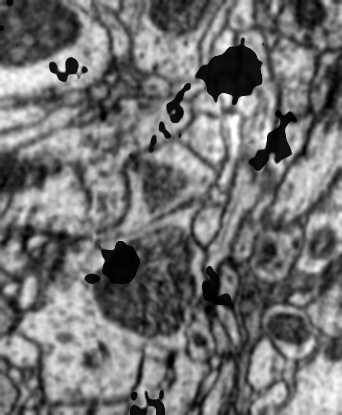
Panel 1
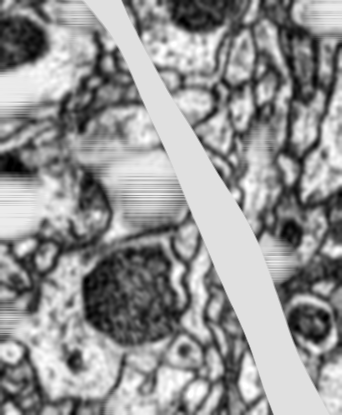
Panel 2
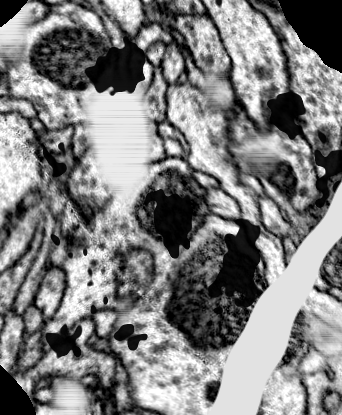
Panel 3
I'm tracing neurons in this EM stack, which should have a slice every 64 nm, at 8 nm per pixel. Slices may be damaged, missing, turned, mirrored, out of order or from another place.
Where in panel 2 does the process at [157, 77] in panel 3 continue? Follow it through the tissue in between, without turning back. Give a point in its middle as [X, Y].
[243, 108]

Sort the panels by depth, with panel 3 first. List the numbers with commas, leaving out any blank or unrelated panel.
3, 2, 1

